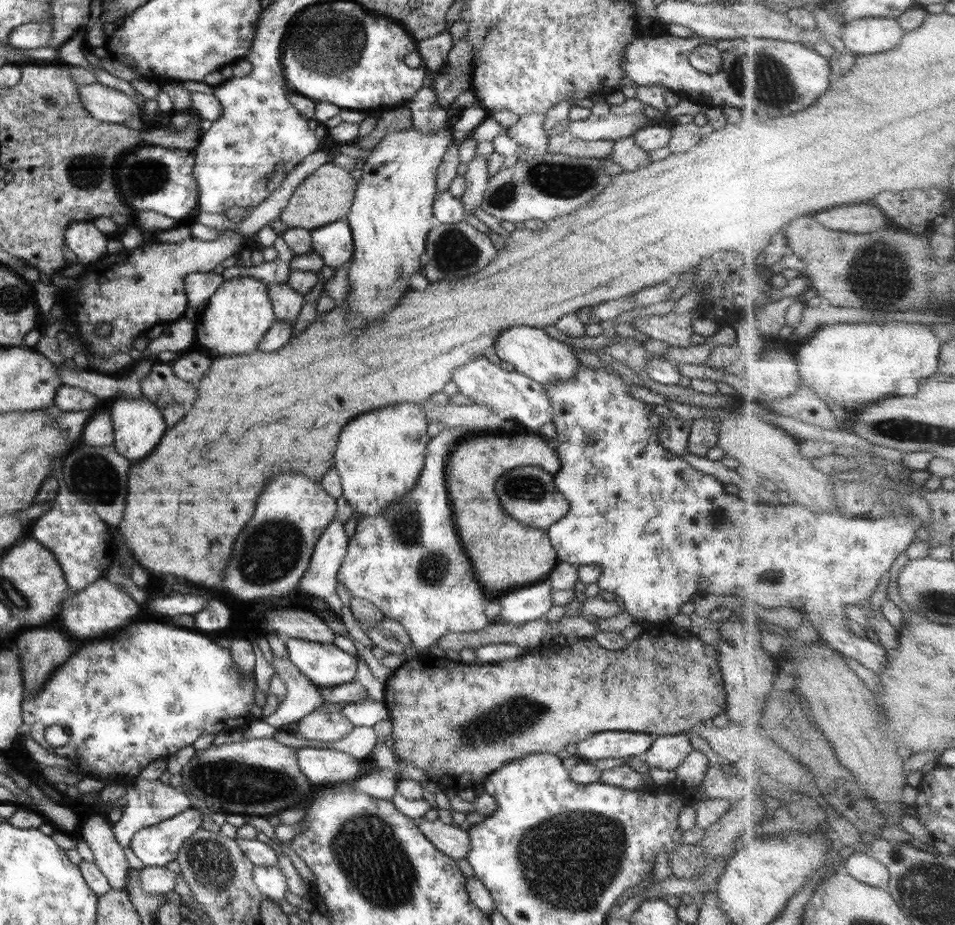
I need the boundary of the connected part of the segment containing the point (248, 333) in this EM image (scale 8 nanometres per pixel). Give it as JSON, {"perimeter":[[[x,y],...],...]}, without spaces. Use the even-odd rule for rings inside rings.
{"perimeter":[[[251,276],[224,279],[210,296],[196,320],[196,342],[208,348],[215,357],[248,354],[257,349],[262,337],[275,323],[267,283]]]}

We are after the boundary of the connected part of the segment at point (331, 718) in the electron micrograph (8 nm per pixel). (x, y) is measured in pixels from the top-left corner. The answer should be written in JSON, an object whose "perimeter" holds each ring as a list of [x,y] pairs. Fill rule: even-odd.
{"perimeter":[[[329,710],[328,712],[311,712],[290,726],[288,730],[306,740],[318,740],[322,744],[332,744],[346,738],[354,727],[354,724],[341,712],[332,713],[332,710]]]}

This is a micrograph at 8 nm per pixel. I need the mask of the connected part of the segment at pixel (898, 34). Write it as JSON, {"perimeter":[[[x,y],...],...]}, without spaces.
{"perimeter":[[[868,17],[845,26],[843,40],[856,56],[874,55],[900,47],[907,30],[897,18]]]}

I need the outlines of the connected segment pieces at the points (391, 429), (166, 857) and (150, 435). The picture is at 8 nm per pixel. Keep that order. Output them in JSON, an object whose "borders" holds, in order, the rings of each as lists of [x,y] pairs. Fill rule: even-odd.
{"borders":[[[[396,404],[360,414],[346,422],[338,436],[334,467],[341,476],[343,495],[361,519],[379,513],[414,488],[424,468],[429,424],[423,404]]],[[[196,802],[188,810],[168,820],[141,828],[134,835],[129,847],[145,866],[166,867],[168,862],[177,860],[179,848],[201,827],[207,812],[203,804]]],[[[120,398],[117,399],[109,412],[113,424],[114,442],[116,452],[128,458],[132,464],[134,460],[142,460],[154,450],[154,444],[161,442],[167,433],[168,426],[162,416],[162,411],[154,402],[146,398]]]]}

